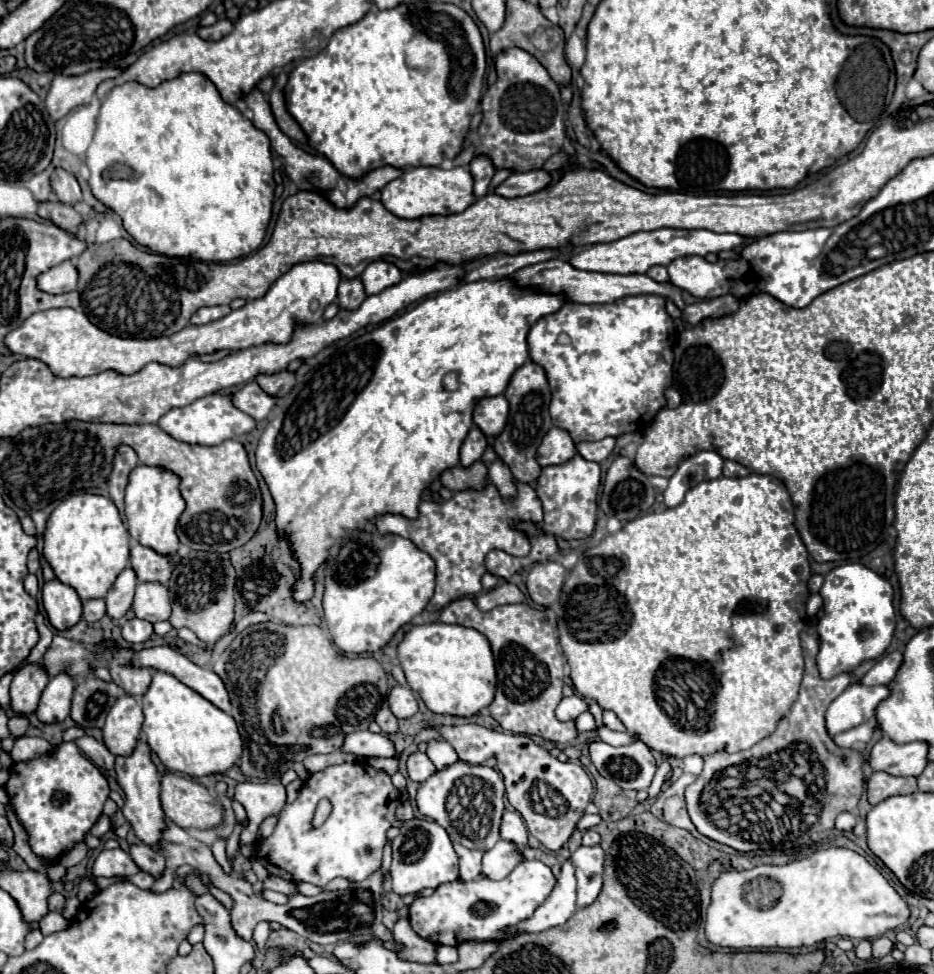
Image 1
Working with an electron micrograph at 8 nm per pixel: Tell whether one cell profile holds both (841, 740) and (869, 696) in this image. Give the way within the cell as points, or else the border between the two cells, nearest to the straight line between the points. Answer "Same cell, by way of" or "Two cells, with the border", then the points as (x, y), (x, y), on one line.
Two cells, with the border (832, 738), (835, 735), (849, 731), (849, 729), (859, 727), (863, 723), (872, 722), (875, 719)

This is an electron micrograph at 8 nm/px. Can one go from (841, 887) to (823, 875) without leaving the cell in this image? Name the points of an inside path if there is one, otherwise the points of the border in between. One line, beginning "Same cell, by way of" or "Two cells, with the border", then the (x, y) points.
Same cell, by way of (834, 879)

